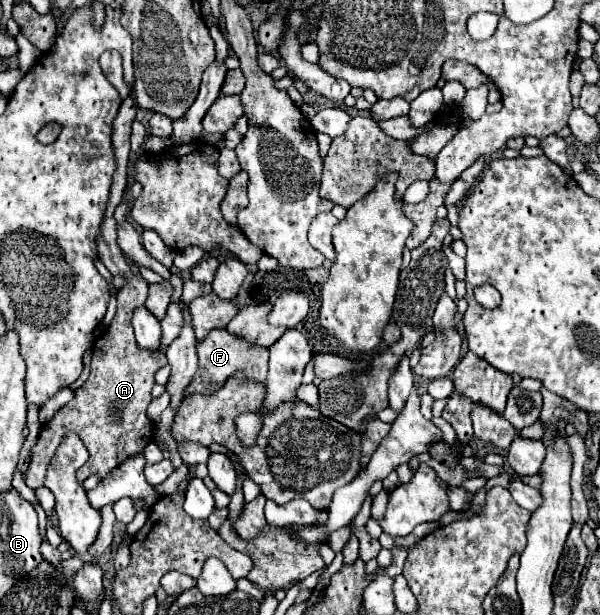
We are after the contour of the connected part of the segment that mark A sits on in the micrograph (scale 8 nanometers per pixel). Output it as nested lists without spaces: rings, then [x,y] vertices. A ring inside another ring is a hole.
[[[128,97],[122,101],[120,111],[114,119],[112,147],[114,147],[116,171],[112,177],[112,189],[110,189],[110,199],[108,199],[108,207],[104,213],[104,221],[100,225],[100,233],[96,235],[100,261],[106,265],[106,269],[112,275],[124,275],[126,283],[116,295],[118,311],[116,311],[108,331],[100,339],[96,339],[96,343],[92,347],[92,363],[90,363],[88,381],[80,389],[76,389],[76,397],[68,405],[64,405],[48,423],[42,425],[38,443],[32,447],[32,463],[26,473],[26,485],[32,489],[38,489],[44,485],[44,471],[48,467],[48,459],[52,459],[68,431],[76,431],[90,453],[88,463],[78,471],[80,481],[88,479],[90,475],[106,477],[124,459],[140,453],[152,441],[152,435],[154,435],[152,433],[154,423],[146,417],[146,409],[148,409],[148,403],[152,401],[150,391],[154,387],[154,373],[166,365],[166,355],[156,355],[160,351],[142,349],[132,335],[132,323],[130,323],[132,311],[134,311],[134,307],[144,303],[144,299],[148,295],[148,283],[130,271],[130,265],[126,263],[124,253],[116,243],[116,219],[114,219],[114,209],[120,205],[124,189],[126,189],[130,125],[132,125],[134,117],[136,117],[136,105],[134,105],[134,99]]]

